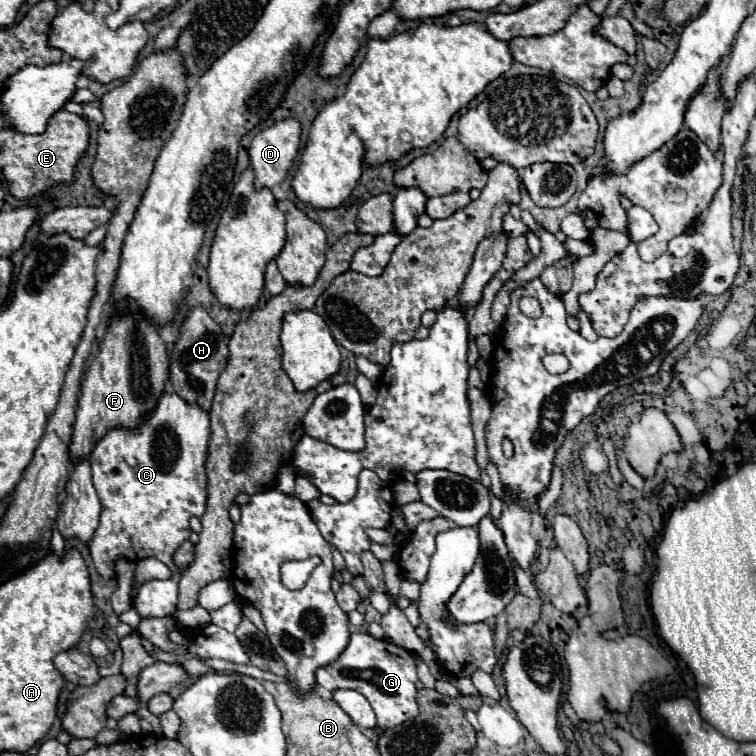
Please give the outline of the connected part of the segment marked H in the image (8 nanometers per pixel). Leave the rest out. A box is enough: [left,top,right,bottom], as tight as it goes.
[170,307,230,409]

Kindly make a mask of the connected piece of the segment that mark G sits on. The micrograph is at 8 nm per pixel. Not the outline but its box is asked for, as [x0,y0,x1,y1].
[316,633,418,733]

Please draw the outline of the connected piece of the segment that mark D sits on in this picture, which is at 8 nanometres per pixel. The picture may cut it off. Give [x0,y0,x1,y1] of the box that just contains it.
[250,119,300,187]

